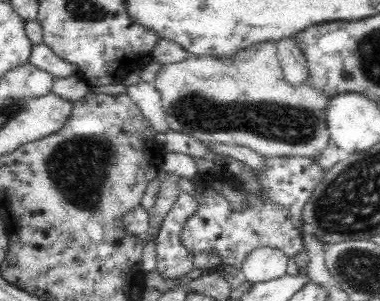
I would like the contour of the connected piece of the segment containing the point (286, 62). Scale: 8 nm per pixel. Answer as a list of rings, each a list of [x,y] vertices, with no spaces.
[[[294,38],[277,41],[280,66],[288,86],[301,86],[308,83],[308,69],[302,51],[296,46]]]

